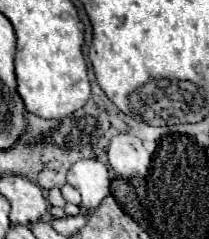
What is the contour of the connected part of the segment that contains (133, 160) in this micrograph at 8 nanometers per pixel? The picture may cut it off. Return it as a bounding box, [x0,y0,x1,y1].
[108,134,150,180]

